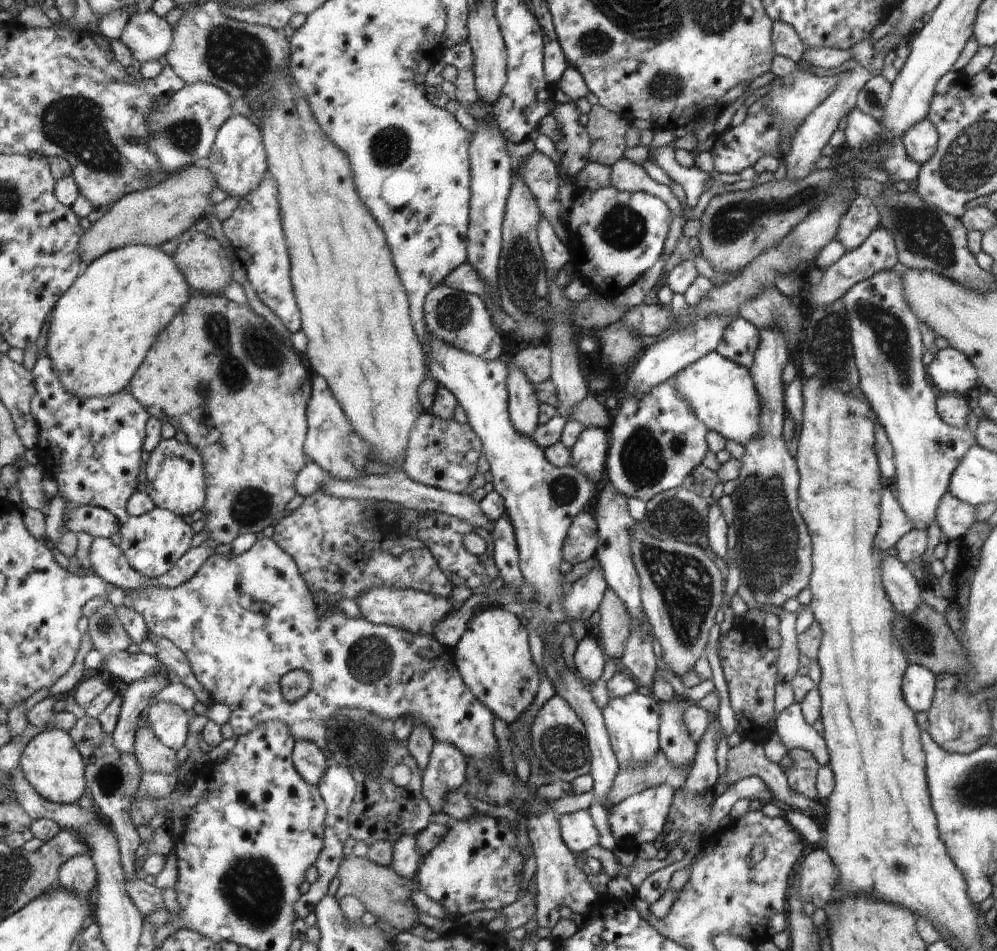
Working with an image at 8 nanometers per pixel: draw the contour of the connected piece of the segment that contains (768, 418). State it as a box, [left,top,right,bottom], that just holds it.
[730,325,814,607]

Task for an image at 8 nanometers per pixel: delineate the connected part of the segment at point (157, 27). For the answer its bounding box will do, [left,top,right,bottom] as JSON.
[121,11,174,63]

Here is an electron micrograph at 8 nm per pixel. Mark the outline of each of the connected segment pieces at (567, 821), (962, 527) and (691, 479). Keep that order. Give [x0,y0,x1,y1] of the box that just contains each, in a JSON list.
[[559,810,600,853],[936,492,976,542],[681,452,720,500]]

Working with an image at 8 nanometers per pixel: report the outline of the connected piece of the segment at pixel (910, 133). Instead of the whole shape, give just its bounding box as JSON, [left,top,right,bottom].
[901,116,938,166]

